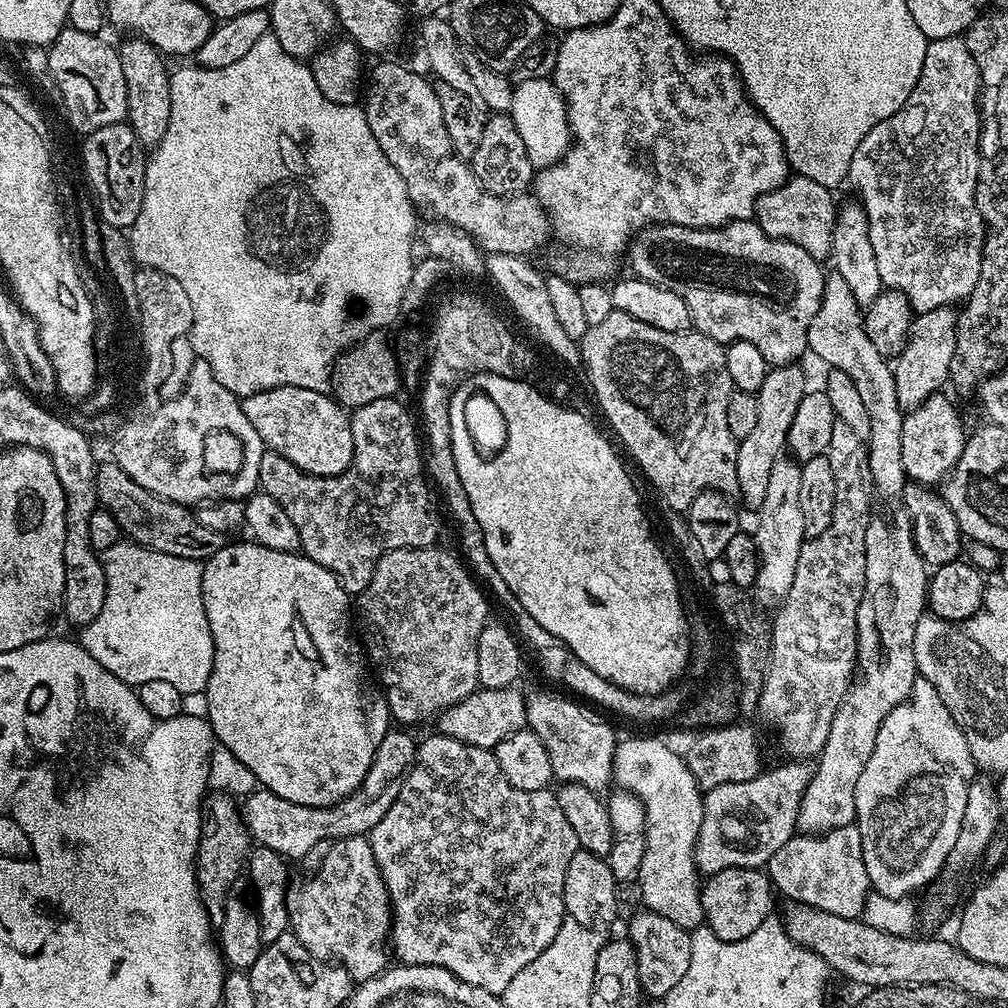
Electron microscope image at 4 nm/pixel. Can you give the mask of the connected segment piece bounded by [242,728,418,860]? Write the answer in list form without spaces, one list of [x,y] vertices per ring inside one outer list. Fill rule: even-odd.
[[[400,728],[389,729],[379,743],[378,750],[360,787],[330,807],[299,806],[280,798],[272,791],[260,788],[242,804],[244,824],[249,837],[259,846],[272,849],[285,859],[302,858],[324,840],[338,841],[346,837],[369,835],[374,826],[386,816],[396,800],[396,789],[405,772],[415,763],[417,741]]]

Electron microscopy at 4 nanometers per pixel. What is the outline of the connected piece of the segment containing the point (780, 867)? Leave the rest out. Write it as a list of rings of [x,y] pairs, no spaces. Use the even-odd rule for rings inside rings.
[[[855,823],[841,828],[830,828],[823,834],[796,834],[768,860],[768,879],[777,893],[797,904],[809,904],[823,912],[838,914],[842,918],[857,919],[864,911],[864,902],[870,895],[870,885],[866,874],[866,862],[862,854],[862,834]]]

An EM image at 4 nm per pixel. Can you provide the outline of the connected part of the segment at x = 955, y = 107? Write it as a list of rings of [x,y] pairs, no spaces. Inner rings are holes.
[[[951,36],[941,40],[933,40],[926,50],[926,58],[922,62],[922,74],[902,110],[898,110],[890,118],[878,122],[866,138],[854,150],[854,158],[850,162],[847,183],[856,187],[859,203],[864,206],[864,213],[868,219],[868,233],[870,234],[870,246],[874,246],[874,262],[878,262],[878,274],[881,285],[885,289],[900,292],[908,299],[910,307],[915,313],[929,312],[930,310],[951,307],[955,300],[963,301],[971,296],[974,286],[978,282],[980,263],[984,257],[984,219],[980,211],[976,209],[976,183],[978,182],[978,170],[980,169],[980,68],[974,62],[966,42],[960,36]]]

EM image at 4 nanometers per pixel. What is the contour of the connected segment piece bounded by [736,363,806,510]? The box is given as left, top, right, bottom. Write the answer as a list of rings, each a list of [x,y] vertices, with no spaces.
[[[799,363],[769,367],[766,382],[762,382],[760,391],[755,393],[758,402],[758,422],[752,427],[749,436],[745,440],[739,441],[736,450],[738,454],[738,484],[740,486],[738,496],[739,499],[744,499],[745,506],[752,510],[758,510],[766,498],[766,482],[769,480],[770,470],[775,466],[776,461],[781,459],[782,453],[785,451],[790,434],[790,422],[794,422],[794,413],[798,411],[798,402],[802,402],[804,397],[806,385],[804,385],[804,372],[800,367]]]

